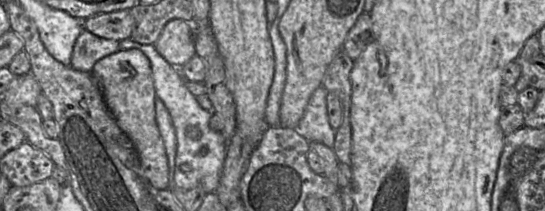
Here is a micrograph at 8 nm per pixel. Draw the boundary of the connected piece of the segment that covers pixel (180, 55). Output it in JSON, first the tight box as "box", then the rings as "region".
{"box":[154,19,196,67],"region":[[[183,19],[170,20],[154,45],[170,64],[183,67],[196,55],[194,26]]]}

